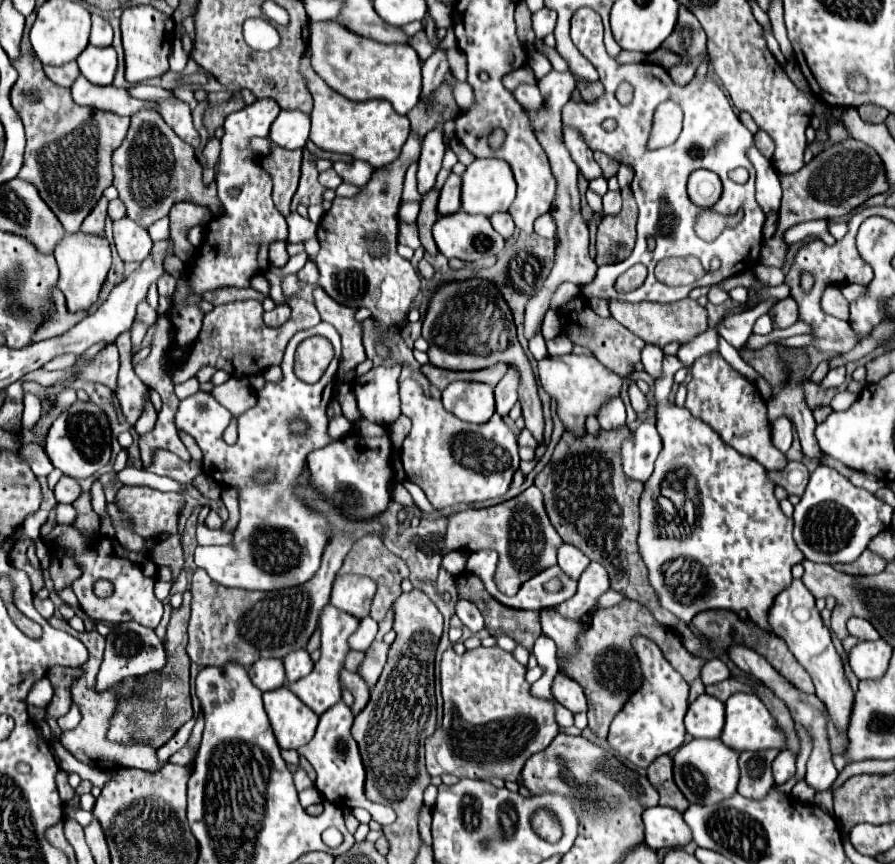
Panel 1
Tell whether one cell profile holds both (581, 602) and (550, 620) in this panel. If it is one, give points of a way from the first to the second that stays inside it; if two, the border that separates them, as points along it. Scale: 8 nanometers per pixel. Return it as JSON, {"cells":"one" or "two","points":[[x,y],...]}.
{"cells":"two","points":[[554,609],[561,616],[563,616],[564,619],[569,619],[572,621],[585,620]]}

